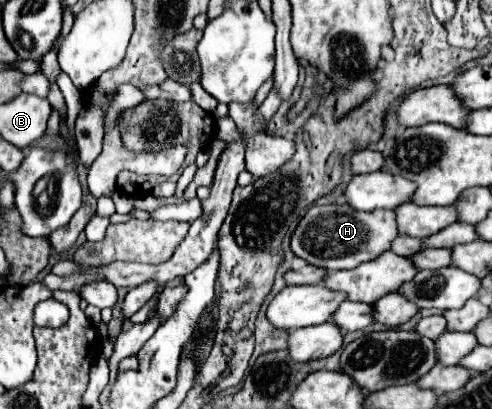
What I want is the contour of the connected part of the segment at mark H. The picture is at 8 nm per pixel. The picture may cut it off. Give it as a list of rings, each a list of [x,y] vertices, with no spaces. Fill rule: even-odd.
[[[327,204],[327,206],[311,206],[311,210],[305,214],[305,218],[291,234],[289,244],[295,256],[303,258],[311,266],[319,266],[331,272],[355,268],[363,262],[377,258],[379,254],[389,250],[395,236],[397,224],[393,210],[359,212],[347,204]]]

